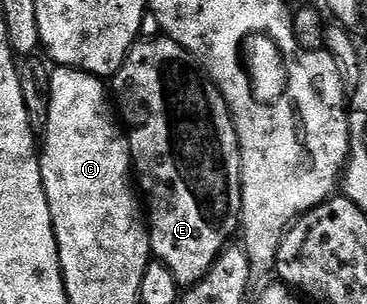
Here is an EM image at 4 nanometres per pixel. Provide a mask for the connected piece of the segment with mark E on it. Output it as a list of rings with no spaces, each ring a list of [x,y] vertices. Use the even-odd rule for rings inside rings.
[[[166,35],[160,36],[160,38],[160,41],[146,41],[146,39],[143,39],[131,46],[131,51],[127,54],[125,63],[113,78],[113,84],[115,84],[115,89],[113,85],[113,101],[117,106],[118,116],[125,126],[127,139],[131,142],[133,173],[137,178],[138,188],[145,198],[145,209],[149,214],[151,251],[154,260],[159,261],[165,267],[169,267],[169,271],[173,271],[173,277],[177,279],[180,287],[192,287],[206,279],[207,273],[215,266],[220,254],[228,248],[229,242],[227,240],[234,233],[236,235],[237,230],[240,228],[243,185],[239,182],[239,178],[243,174],[243,164],[239,158],[239,140],[237,139],[237,131],[231,118],[231,112],[227,106],[227,100],[219,94],[219,88],[207,76],[189,50],[181,47]]]

